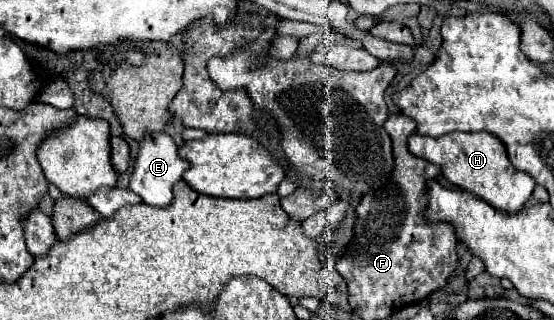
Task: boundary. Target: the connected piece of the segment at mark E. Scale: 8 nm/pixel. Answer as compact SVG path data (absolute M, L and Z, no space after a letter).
M157 132L157 134L145 134L145 138L139 142L139 152L135 160L135 168L129 180L129 190L133 190L145 204L151 206L167 206L173 198L173 184L181 180L183 172L189 168L189 162L179 158L177 154L177 144L167 132Z

